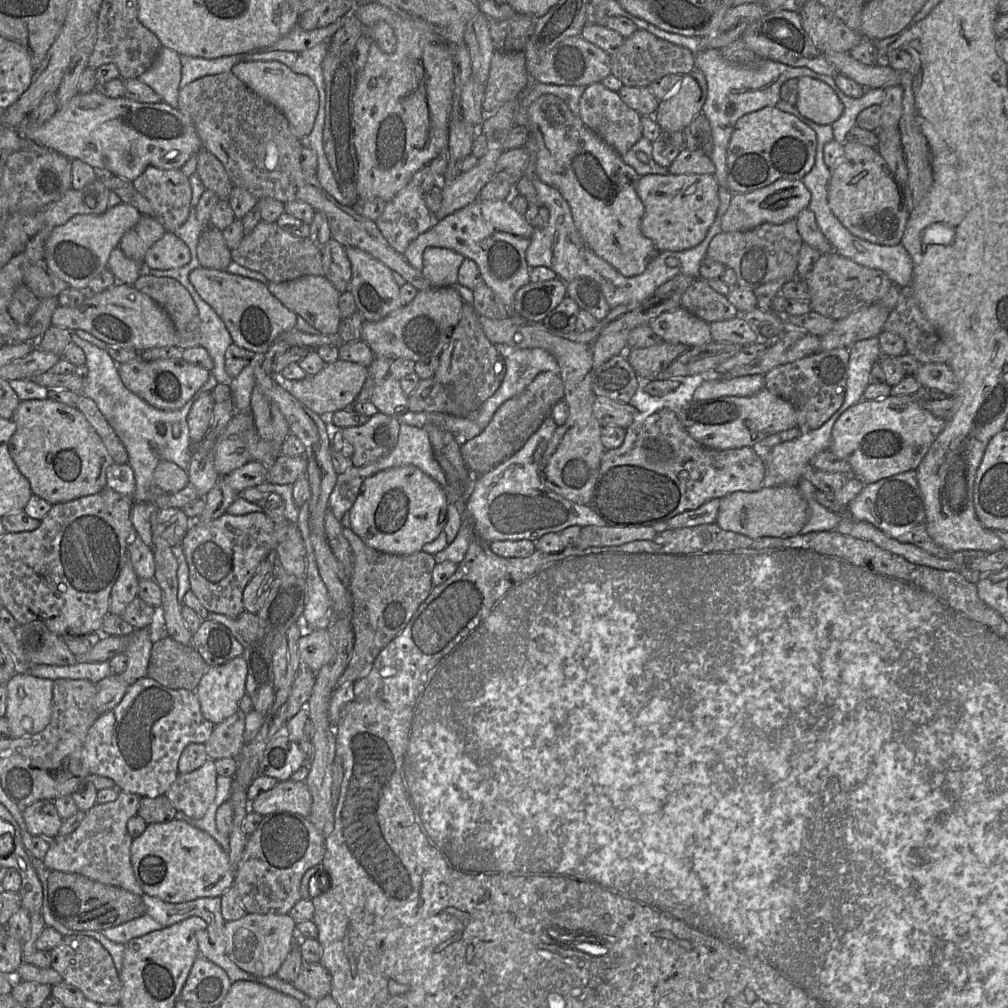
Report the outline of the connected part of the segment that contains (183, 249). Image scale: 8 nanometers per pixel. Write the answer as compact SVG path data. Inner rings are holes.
M167 232L146 252L144 263L151 269L168 270L188 264L188 246L172 232Z

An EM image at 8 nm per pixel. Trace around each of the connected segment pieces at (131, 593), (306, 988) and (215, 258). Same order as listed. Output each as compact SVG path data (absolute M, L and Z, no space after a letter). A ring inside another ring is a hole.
M126 558L110 593L109 613L121 616L129 603L138 595L139 578L129 558Z
M304 963L292 984L309 999L318 1001L330 995L332 978L328 970L321 963Z
M211 223L203 227L197 243L197 258L201 267L225 271L232 262L231 249L225 243L222 232Z

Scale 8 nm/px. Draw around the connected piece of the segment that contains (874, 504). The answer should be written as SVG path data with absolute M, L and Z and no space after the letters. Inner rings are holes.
M914 470L865 484L859 495L845 507L845 512L855 520L871 523L899 542L913 544L939 558L954 560L958 564L959 571L963 567L968 567L965 566L966 556L983 557L985 554L993 553L978 550L948 552L933 541L927 531L924 504L918 485L917 474Z

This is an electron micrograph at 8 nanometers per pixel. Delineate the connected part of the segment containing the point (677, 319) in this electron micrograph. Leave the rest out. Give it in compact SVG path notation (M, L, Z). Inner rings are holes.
M681 307L660 314L649 322L649 326L667 343L692 348L712 341L709 324Z

